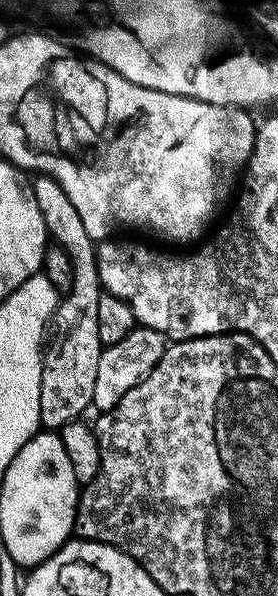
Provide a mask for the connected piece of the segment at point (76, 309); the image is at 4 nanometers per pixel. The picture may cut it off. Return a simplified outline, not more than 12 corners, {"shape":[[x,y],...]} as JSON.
{"shape":[[54,178],[31,193],[73,283],[51,319],[39,416],[59,432],[93,406],[103,349],[95,239]]}

